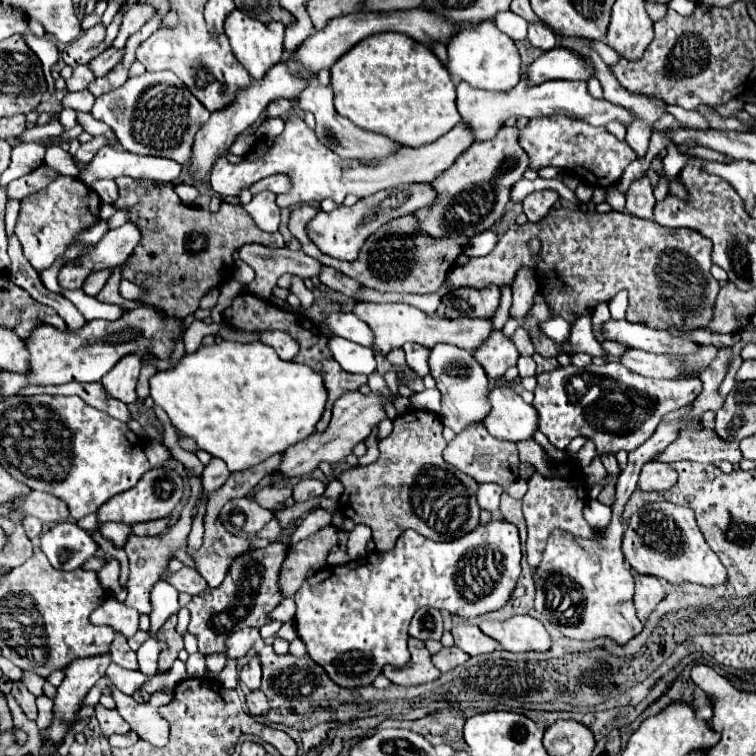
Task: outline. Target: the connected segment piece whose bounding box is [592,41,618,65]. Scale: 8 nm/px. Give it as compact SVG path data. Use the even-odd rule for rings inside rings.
M592 41L594 45L594 49L602 55L602 59L608 63L608 65L616 65L618 63L618 53L614 51L614 49L610 49L606 43L602 43L602 41Z

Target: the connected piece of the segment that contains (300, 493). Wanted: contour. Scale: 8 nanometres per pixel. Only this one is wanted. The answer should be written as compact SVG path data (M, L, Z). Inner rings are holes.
M300 479L296 485L294 485L294 501L300 503L300 501L308 501L312 497L320 497L326 489L326 483L318 481L318 479Z

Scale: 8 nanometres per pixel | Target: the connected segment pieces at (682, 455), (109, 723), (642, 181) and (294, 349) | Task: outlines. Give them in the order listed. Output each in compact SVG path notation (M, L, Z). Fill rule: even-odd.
M702 423L686 425L682 429L682 435L668 445L654 461L698 461L698 463L714 463L718 465L720 461L730 461L732 465L738 465L742 461L742 453L738 447L738 441L722 441L716 433L704 431Z
M100 703L96 705L96 719L100 723L100 729L106 737L114 735L114 733L128 733L130 725L118 715L116 709L106 709Z
M646 175L630 183L630 187L626 191L626 211L630 215L642 217L642 219L652 219L654 203L656 203L656 199L652 195L652 183Z
M264 331L264 333L260 333L260 341L274 347L278 357L286 359L286 361L290 361L300 349L298 341L294 341L288 333L282 333L282 331Z

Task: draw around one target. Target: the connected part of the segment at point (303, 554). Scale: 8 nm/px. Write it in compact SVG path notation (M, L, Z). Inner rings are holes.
M332 525L320 529L318 533L302 539L298 545L290 545L286 551L286 561L282 563L282 573L278 577L284 597L292 597L294 591L308 579L308 571L322 569L330 549L336 545L336 529Z

